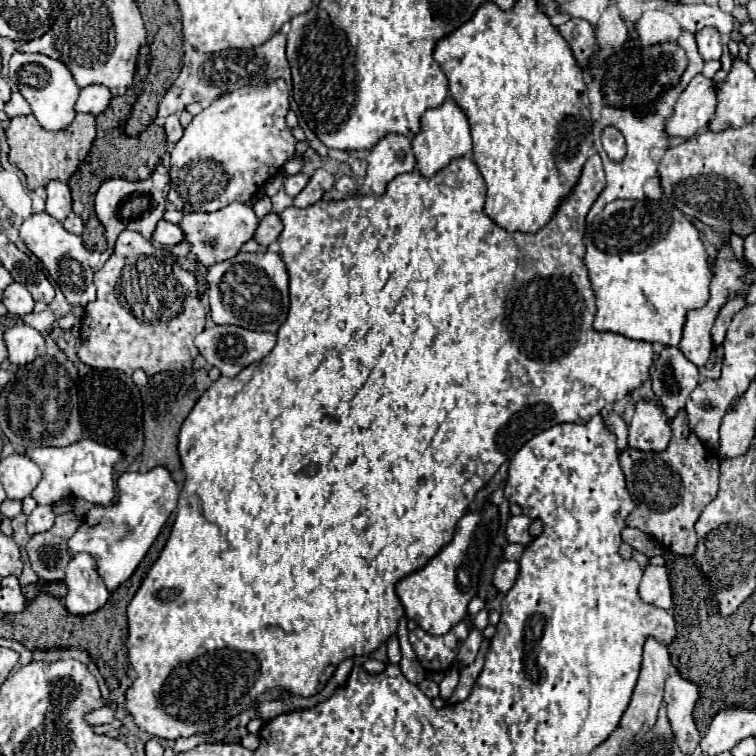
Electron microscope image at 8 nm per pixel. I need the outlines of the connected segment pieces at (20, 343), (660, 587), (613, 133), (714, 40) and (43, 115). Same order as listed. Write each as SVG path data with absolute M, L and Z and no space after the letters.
M16 324L4 332L4 342L8 348L8 360L16 366L32 362L34 358L46 354L44 336L26 324Z
M650 564L644 570L638 594L646 604L654 604L658 608L670 610L672 608L672 590L670 590L666 568Z
M606 126L604 132L602 132L602 146L604 150L608 152L608 156L612 160L622 160L624 154L626 154L626 146L624 146L624 136L618 128L614 126Z
M714 28L700 30L696 34L696 42L698 42L698 52L702 54L704 60L720 60L720 56L722 56L722 38Z
M14 52L10 58L8 78L18 86L20 94L30 104L34 118L46 130L64 130L74 120L74 116L76 116L74 102L78 100L80 88L76 86L70 70L66 70L66 66L62 66L62 62L42 56L42 54Z

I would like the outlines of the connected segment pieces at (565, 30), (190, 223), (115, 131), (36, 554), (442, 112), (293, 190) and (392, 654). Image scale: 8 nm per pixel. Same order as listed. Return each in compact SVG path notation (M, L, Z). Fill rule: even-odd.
M572 18L572 20L564 22L564 24L560 24L558 32L562 34L562 38L572 48L572 54L574 54L576 62L586 66L588 56L596 48L596 32L594 32L594 28L588 22L578 22L578 18Z
M234 202L218 212L202 214L202 212L184 212L184 218L180 222L180 228L184 232L184 240L190 244L190 256L196 258L200 264L206 268L218 262L224 262L240 252L240 246L248 242L256 228L258 228L258 218L248 204Z
M126 92L124 96L114 96L108 104L108 108L96 116L96 138L92 142L90 154L86 156L86 160L78 166L78 170L72 174L72 178L68 180L68 186L72 190L72 198L80 200L84 204L80 218L84 222L84 232L82 232L82 240L84 246L92 252L104 252L106 250L106 238L104 238L104 226L98 222L96 214L94 214L94 194L98 190L98 186L106 180L106 178L126 178L126 180L142 180L146 176L152 174L152 170L156 168L156 164L160 162L162 154L166 152L166 136L164 136L164 128L156 126L144 130L140 136L130 138L126 136L124 130L124 122L130 116L132 104L136 102L136 94L134 92ZM122 122L122 128L120 128Z
M68 512L56 518L56 524L42 534L34 534L26 544L32 570L40 580L56 582L66 576L66 566L72 558L68 552L68 538L82 524L82 520Z
M446 98L446 102L440 108L428 110L422 116L422 130L418 136L412 138L412 150L416 156L416 168L424 178L430 178L442 168L446 168L450 160L462 158L472 152L472 138L466 114L458 108L458 104L452 98Z
M298 172L298 174L294 174L294 176L288 176L288 180L286 180L286 184L284 184L284 190L286 190L286 194L288 196L296 196L306 184L308 184L308 176L306 174L302 174L302 172Z
M396 634L388 638L388 658L390 658L390 662L394 662L394 664L398 664L400 658L402 658L402 654L400 654L400 644L398 644L398 636L396 636Z

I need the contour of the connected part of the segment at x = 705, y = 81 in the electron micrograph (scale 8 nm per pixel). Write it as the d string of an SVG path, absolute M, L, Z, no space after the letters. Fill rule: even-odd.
M702 74L694 76L686 90L678 96L672 116L666 120L666 136L690 138L710 122L716 106L714 82Z

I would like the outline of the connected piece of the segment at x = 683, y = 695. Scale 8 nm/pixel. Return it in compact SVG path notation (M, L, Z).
M674 672L666 680L666 714L674 732L674 740L684 754L692 754L700 742L700 734L696 730L692 710L698 700L698 688L692 682L686 682L678 672Z

